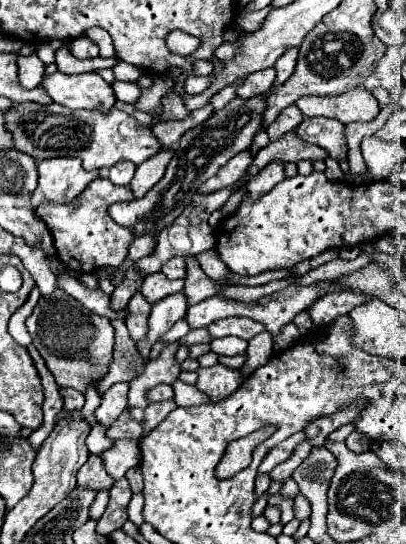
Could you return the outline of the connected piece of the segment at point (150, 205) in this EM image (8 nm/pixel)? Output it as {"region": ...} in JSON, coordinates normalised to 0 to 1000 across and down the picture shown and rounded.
{"region":[[[576,180],[557,199],[527,206],[507,224],[488,228],[483,235],[463,239],[429,276],[429,287],[409,309],[409,320],[394,327],[394,335],[365,349],[345,368],[330,364],[320,371],[286,371],[266,382],[266,393],[305,419],[325,419],[330,438],[340,434],[389,434],[394,423],[404,423],[443,390],[473,371],[483,349],[493,338],[502,338],[517,324],[532,324],[537,313],[586,279],[611,272],[621,261],[621,250],[645,235],[640,213],[650,206],[655,191],[645,180]]]}

